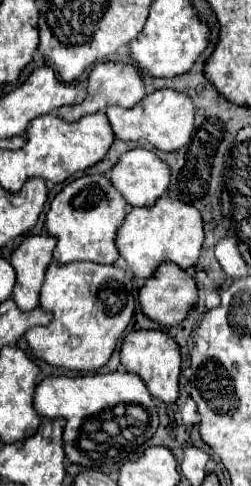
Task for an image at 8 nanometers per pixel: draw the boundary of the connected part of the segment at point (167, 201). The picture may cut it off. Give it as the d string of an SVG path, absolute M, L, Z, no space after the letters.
M168 195L160 197L154 207L132 207L116 235L120 255L128 261L128 267L132 269L134 277L142 279L148 279L152 271L156 271L156 267L164 261L174 261L182 269L196 265L202 243L204 243L204 221L200 211Z

